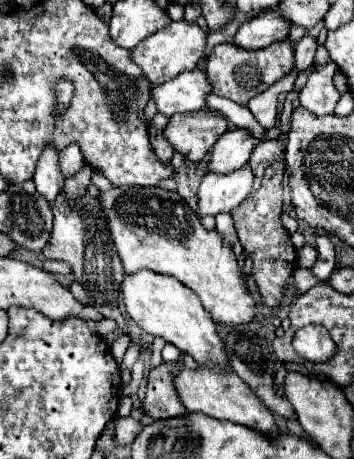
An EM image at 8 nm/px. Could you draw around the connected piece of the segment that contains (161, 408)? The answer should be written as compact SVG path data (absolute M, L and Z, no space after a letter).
M180 362L176 364L160 364L158 368L152 368L148 374L148 390L142 404L142 410L146 416L160 420L160 418L172 418L182 416L186 412L184 406L180 406L180 398L176 396L172 376L180 370Z

